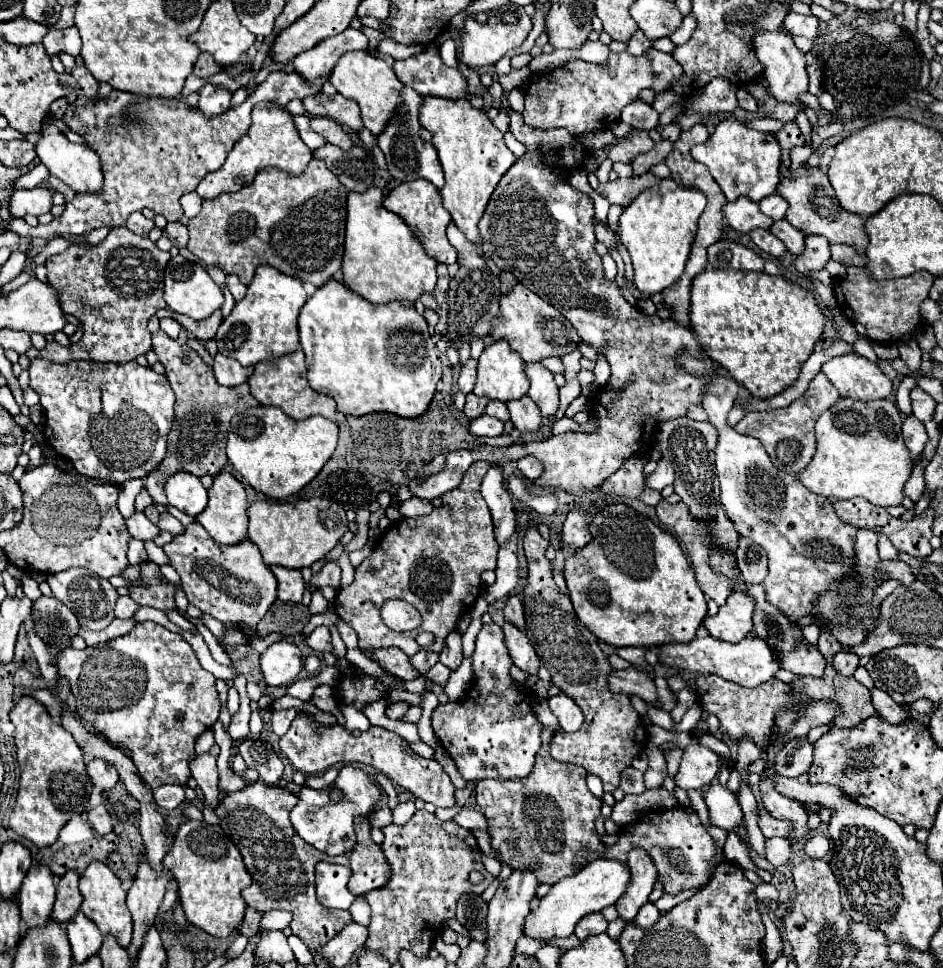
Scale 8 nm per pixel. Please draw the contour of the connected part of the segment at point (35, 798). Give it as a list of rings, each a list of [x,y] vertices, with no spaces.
[[[22,696],[14,708],[10,710],[10,720],[16,726],[14,732],[14,742],[18,748],[18,764],[20,764],[20,788],[18,788],[18,796],[16,796],[16,804],[14,810],[10,814],[10,828],[32,840],[38,848],[50,846],[56,842],[60,828],[74,816],[74,814],[82,814],[86,810],[90,792],[92,792],[92,782],[86,774],[86,764],[82,760],[82,750],[76,744],[76,740],[72,738],[72,734],[68,730],[64,730],[44,708],[42,702],[38,702],[32,696]]]

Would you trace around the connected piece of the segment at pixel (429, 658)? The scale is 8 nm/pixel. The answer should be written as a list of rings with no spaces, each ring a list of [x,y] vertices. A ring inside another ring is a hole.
[[[420,650],[418,654],[414,654],[414,656],[410,658],[410,664],[414,666],[414,670],[418,670],[422,676],[424,676],[436,662],[438,662],[438,654],[428,652],[428,650]]]

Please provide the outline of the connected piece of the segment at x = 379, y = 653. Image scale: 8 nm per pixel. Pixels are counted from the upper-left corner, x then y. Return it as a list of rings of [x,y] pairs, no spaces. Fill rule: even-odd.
[[[380,648],[380,650],[368,652],[366,656],[376,660],[386,672],[398,676],[400,680],[414,680],[420,676],[420,674],[412,674],[412,668],[408,666],[408,656],[400,648],[386,648],[386,650]]]

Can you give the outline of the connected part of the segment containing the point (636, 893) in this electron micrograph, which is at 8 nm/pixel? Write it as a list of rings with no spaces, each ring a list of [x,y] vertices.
[[[632,850],[628,856],[628,870],[630,870],[630,884],[622,898],[616,902],[618,918],[624,922],[632,922],[638,910],[648,902],[652,886],[658,878],[654,862],[642,850]]]

